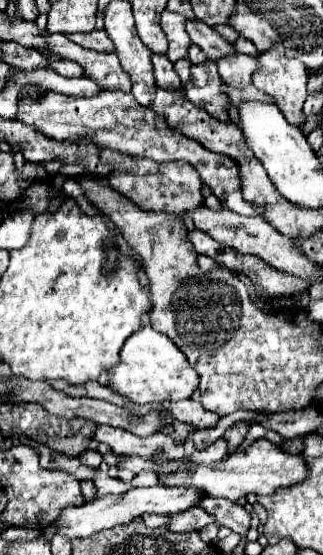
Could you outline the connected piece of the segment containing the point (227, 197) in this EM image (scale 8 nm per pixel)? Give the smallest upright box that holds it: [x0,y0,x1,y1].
[16,92,264,216]

